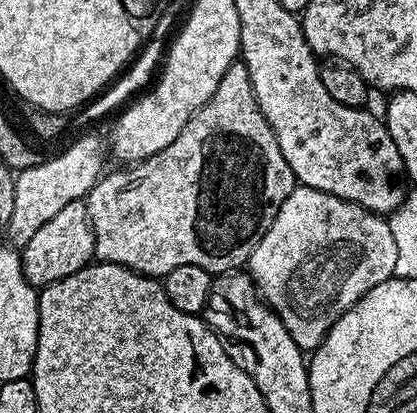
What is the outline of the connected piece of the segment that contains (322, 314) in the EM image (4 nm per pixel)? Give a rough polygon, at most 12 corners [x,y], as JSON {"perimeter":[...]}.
{"perimeter":[[298,184],[246,270],[311,352],[395,275],[385,215]]}

